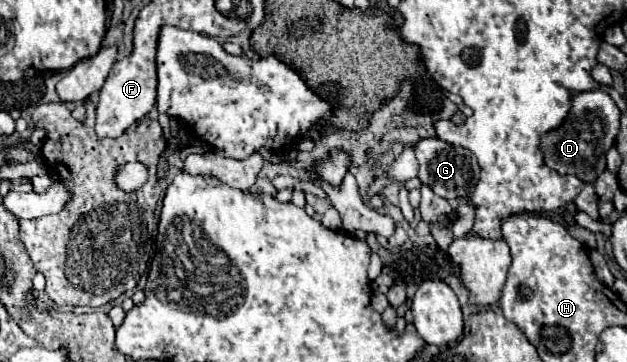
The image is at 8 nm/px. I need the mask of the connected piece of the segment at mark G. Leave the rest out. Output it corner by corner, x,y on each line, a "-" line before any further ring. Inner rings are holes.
421,138
415,144
415,156
419,162
417,178
421,180
421,184
427,184
437,196
441,196
445,200
465,198
467,194
473,192
473,188
479,180
479,164
477,164
475,156
461,146
451,146
439,138

